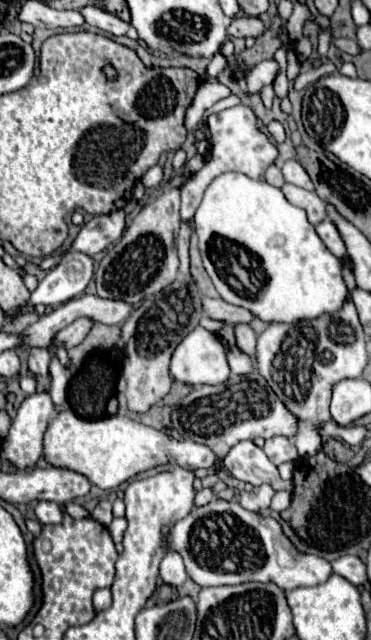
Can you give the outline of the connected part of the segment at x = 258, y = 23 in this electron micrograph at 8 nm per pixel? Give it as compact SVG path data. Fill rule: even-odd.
M240 16L240 18L234 18L232 24L228 26L228 34L230 36L240 36L240 38L248 38L248 36L254 36L258 38L262 32L264 32L264 22L256 16Z

